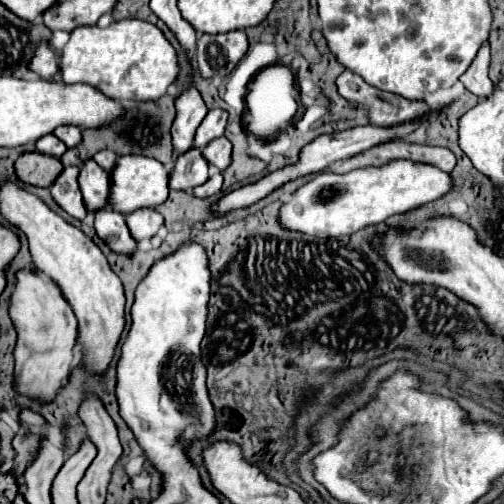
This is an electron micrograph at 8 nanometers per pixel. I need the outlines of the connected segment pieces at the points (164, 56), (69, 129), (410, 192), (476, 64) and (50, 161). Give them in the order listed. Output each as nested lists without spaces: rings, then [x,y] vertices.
[[[107,13],[97,24],[79,26],[71,32],[69,42],[61,48],[59,70],[65,84],[89,84],[113,100],[127,102],[157,100],[167,94],[179,66],[175,48],[157,26],[145,20],[115,21]]]
[[[65,124],[65,126],[57,126],[55,130],[53,130],[53,134],[59,138],[59,140],[63,140],[67,146],[75,146],[75,144],[79,144],[79,140],[81,140],[81,128],[77,128],[77,126],[71,126],[71,124]]]
[[[389,162],[379,168],[361,168],[349,174],[323,172],[297,188],[293,198],[279,208],[279,226],[319,239],[355,234],[367,226],[377,226],[393,214],[407,212],[419,204],[437,200],[451,188],[451,176],[415,162]]]
[[[479,56],[471,62],[471,66],[463,72],[461,82],[465,84],[465,88],[473,94],[477,94],[479,98],[487,98],[491,94],[491,80],[487,76],[487,68],[489,68],[489,58]]]
[[[27,152],[17,158],[15,170],[23,182],[27,182],[31,186],[49,188],[57,180],[57,176],[61,174],[63,164],[59,158],[45,156],[39,152]]]

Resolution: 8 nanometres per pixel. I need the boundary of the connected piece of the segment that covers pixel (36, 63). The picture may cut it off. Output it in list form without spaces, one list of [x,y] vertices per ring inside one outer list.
[[[41,42],[29,60],[29,70],[47,82],[53,82],[57,72],[57,50],[49,42]]]

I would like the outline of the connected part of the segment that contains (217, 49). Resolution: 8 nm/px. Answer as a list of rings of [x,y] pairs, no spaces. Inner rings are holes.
[[[243,30],[197,38],[195,60],[199,64],[199,74],[203,78],[229,76],[231,70],[237,66],[237,62],[245,56],[247,48],[249,48],[249,42]]]

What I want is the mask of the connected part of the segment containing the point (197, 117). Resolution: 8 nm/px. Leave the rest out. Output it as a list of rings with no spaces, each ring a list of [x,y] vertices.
[[[189,86],[175,100],[175,110],[177,110],[177,118],[175,118],[173,128],[171,128],[173,148],[179,154],[183,154],[187,148],[193,146],[195,130],[201,124],[201,120],[205,118],[207,106],[205,106],[201,94],[193,86]]]

